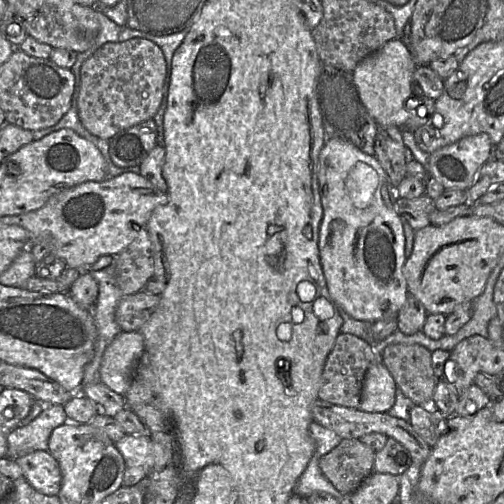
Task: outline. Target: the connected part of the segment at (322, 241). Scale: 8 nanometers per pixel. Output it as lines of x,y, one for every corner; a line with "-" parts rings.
330,138
319,153
317,174
323,208
318,248
332,299
338,308
344,309
357,320
375,322
383,317
398,317
409,293
403,275
407,257
402,219
394,207
397,196
386,171
376,156
362,152
353,144
340,138

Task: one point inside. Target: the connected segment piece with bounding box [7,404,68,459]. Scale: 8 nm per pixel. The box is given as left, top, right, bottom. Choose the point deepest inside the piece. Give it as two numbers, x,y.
24,439

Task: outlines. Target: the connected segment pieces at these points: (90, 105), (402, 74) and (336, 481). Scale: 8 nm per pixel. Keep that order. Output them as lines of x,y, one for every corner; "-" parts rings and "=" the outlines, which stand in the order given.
149,40
108,42
82,64
80,78
80,122
92,135
109,141
117,133
154,118
163,98
166,62
162,50
=
395,38
365,57
354,69
353,79
359,97
367,112
378,125
395,125
403,128
411,118
409,99
413,94
413,76
418,66
406,44
=
343,439
320,458
319,468
340,493
350,495
373,473
375,455
359,439

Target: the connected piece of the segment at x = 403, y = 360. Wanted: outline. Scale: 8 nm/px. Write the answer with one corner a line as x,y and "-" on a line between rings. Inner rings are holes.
391,344
382,352
397,387
415,405
430,405
437,378
432,370
432,352
420,344

